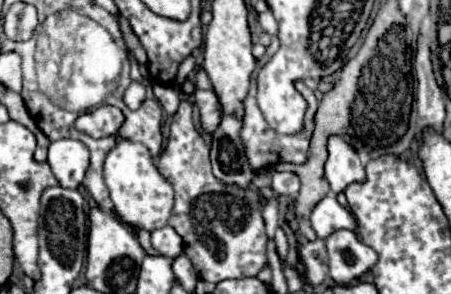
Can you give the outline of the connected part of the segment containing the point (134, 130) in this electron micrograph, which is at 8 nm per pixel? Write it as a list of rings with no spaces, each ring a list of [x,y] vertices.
[[[128,66],[122,70],[122,76],[120,76],[120,84],[118,88],[114,90],[112,98],[104,100],[103,104],[112,104],[112,106],[118,106],[124,116],[126,116],[126,122],[124,126],[120,128],[120,136],[126,138],[126,140],[134,140],[134,142],[140,142],[144,144],[152,158],[156,158],[162,150],[162,130],[160,130],[160,124],[162,124],[162,108],[158,104],[158,100],[146,100],[138,110],[130,110],[124,100],[122,100],[122,94],[124,90],[128,88],[130,84],[130,74],[128,74]]]

